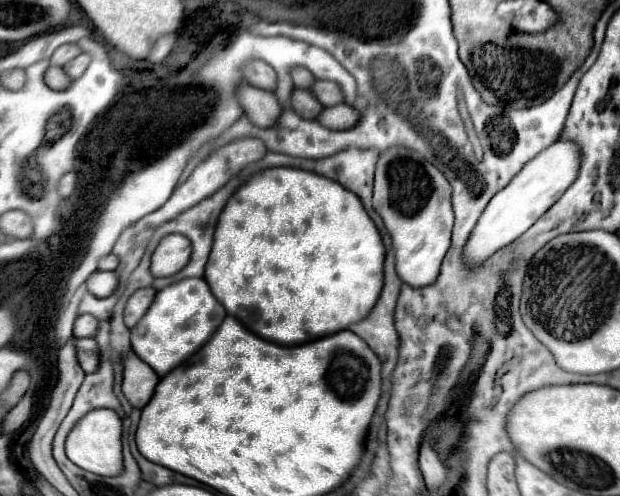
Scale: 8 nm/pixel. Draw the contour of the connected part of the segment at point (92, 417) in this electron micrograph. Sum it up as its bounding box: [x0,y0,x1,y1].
[66,410,124,476]

